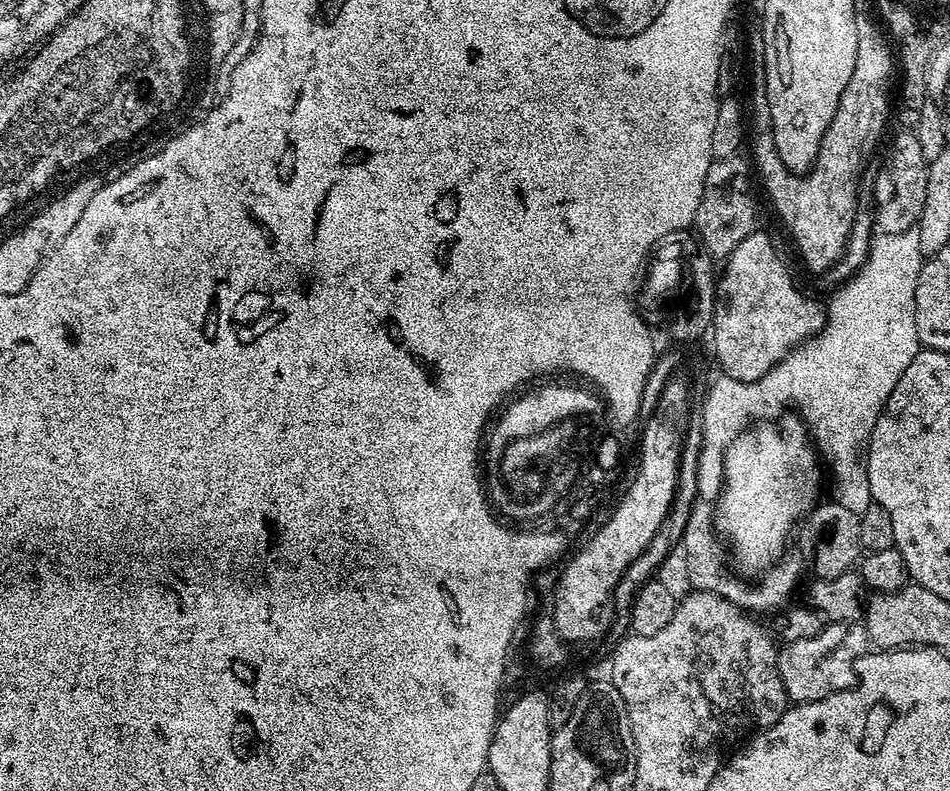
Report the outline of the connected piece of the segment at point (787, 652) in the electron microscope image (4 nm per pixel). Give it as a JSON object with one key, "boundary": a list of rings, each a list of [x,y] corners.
{"boundary":[[[832,622],[813,636],[801,635],[799,640],[785,643],[779,649],[780,677],[789,701],[807,704],[835,692],[851,688],[858,680],[858,665],[870,651],[868,630],[860,622]]]}

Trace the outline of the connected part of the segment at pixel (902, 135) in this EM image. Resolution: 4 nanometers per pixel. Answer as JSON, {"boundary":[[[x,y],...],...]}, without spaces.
{"boundary":[[[900,130],[892,140],[880,169],[876,172],[876,181],[870,185],[874,205],[874,224],[886,234],[902,234],[916,228],[920,215],[926,206],[926,182],[928,181],[929,161],[922,154],[922,145],[918,143],[915,131]]]}

